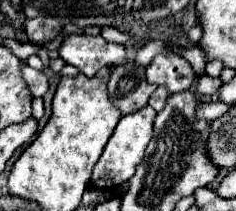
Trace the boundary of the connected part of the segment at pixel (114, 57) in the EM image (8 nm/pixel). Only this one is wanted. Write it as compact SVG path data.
M68 35L58 53L68 65L78 67L86 77L94 77L104 67L122 65L128 57L124 45L92 35Z

